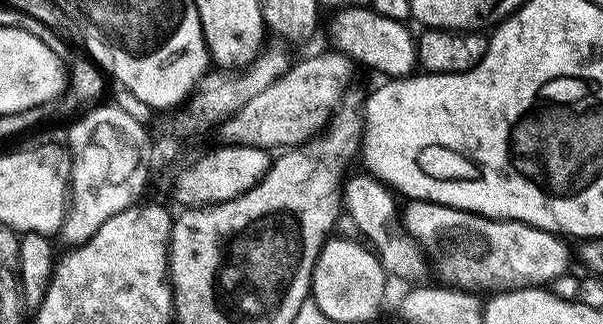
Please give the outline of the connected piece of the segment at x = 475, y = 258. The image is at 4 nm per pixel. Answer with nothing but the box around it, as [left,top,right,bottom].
[402,199,574,293]

